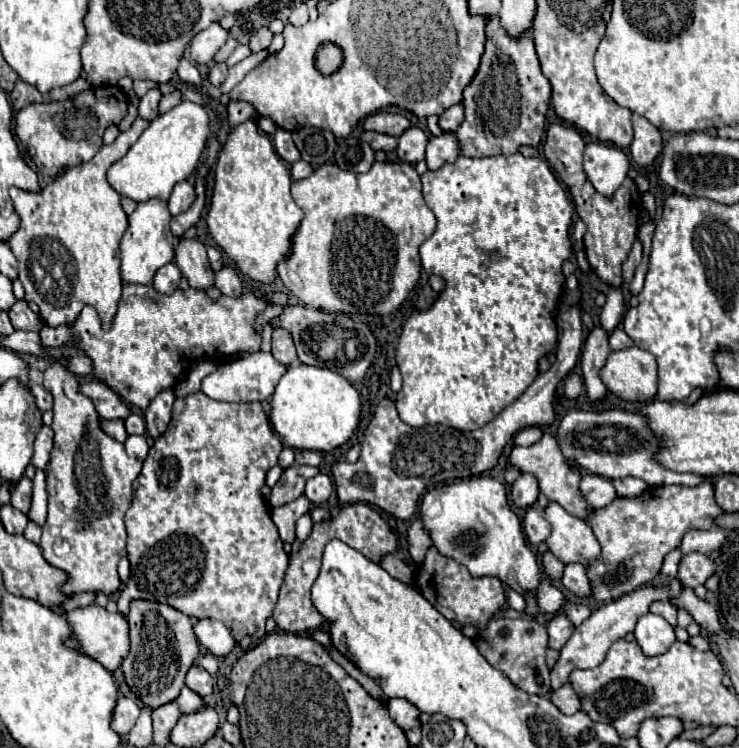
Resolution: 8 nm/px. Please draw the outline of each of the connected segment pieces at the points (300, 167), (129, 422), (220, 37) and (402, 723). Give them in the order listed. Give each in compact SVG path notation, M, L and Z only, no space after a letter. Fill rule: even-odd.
M298 160L292 164L292 178L294 180L302 180L302 178L308 178L312 174L312 166L304 160Z
M130 414L124 424L126 424L126 432L128 432L128 434L144 434L144 432L146 432L144 418L138 416L138 414Z
M214 22L212 26L208 26L206 30L198 32L192 38L192 42L190 42L190 58L196 64L210 64L214 54L226 42L226 38L228 38L228 32L218 22Z
M392 698L388 700L388 712L390 712L390 718L404 730L404 732L410 732L414 728L420 728L420 710L402 700L402 698Z

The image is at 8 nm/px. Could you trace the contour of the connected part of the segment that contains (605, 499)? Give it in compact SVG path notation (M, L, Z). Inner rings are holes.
M582 474L580 492L582 492L582 498L586 500L588 508L594 508L594 510L608 506L616 498L616 490L614 490L612 482L602 476L594 476L594 474Z

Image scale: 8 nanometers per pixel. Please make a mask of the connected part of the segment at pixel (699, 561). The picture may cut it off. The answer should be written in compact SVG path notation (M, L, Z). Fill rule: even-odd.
M686 554L678 564L678 580L688 588L704 584L712 572L714 560L710 560L706 554Z

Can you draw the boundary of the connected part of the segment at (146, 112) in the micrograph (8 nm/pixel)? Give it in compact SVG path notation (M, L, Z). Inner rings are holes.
M152 88L146 96L140 98L140 106L138 106L138 116L144 118L146 122L152 122L156 120L160 114L158 114L158 102L160 102L160 90L158 88Z

